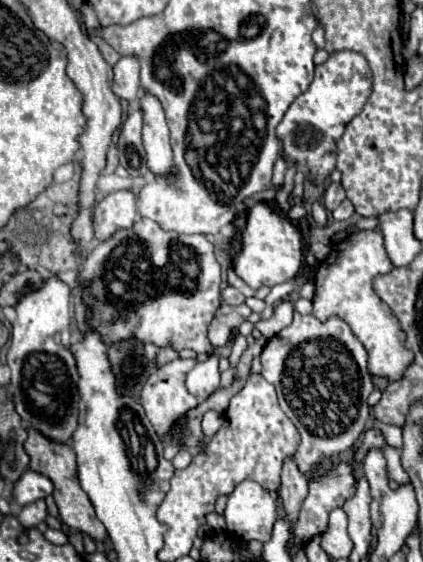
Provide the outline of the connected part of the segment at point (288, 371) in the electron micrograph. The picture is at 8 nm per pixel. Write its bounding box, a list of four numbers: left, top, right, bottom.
[262,312,374,472]

